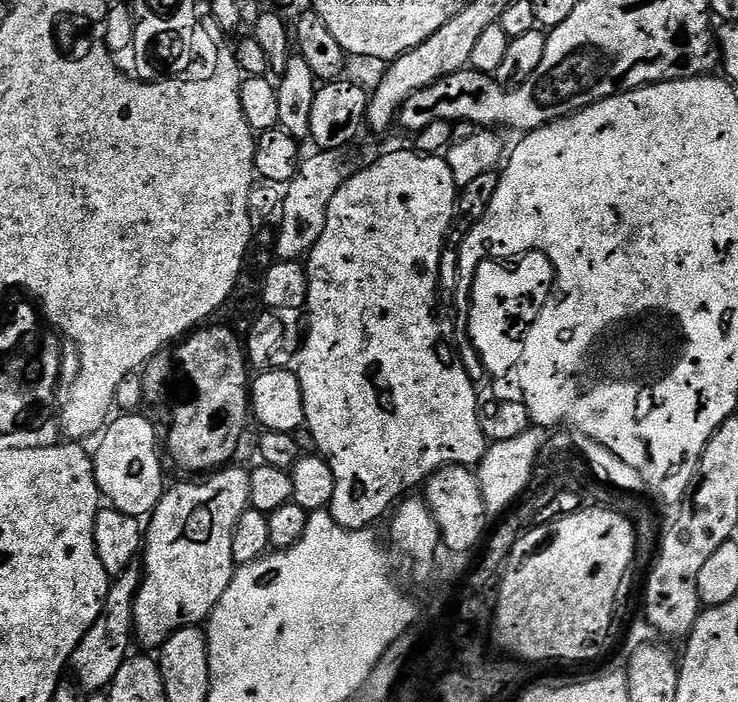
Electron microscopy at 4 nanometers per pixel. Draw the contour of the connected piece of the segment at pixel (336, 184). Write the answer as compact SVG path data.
M313 151L313 156L305 155L300 161L296 176L286 185L288 192L284 196L284 205L280 208L280 229L276 232L274 252L280 260L303 261L311 252L322 230L326 226L326 210L330 206L330 198L338 194L344 181L350 175L348 160L343 151Z

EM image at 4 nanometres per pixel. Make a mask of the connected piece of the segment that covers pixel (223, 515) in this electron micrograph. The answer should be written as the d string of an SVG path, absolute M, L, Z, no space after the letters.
M232 467L201 479L204 480L201 484L176 484L173 488L171 485L150 513L149 524L142 536L142 575L134 602L132 626L135 639L152 650L159 649L180 628L203 625L222 594L226 594L226 586L230 586L237 567L234 562L234 526L250 507L249 469Z

